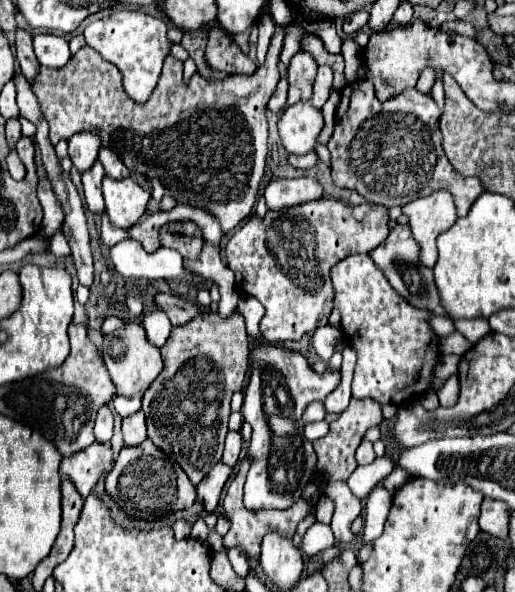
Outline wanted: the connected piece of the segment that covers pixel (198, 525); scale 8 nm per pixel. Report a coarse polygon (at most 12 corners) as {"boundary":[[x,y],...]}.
{"boundary":[[203,518],[192,526],[190,537],[204,542],[211,530]]}

